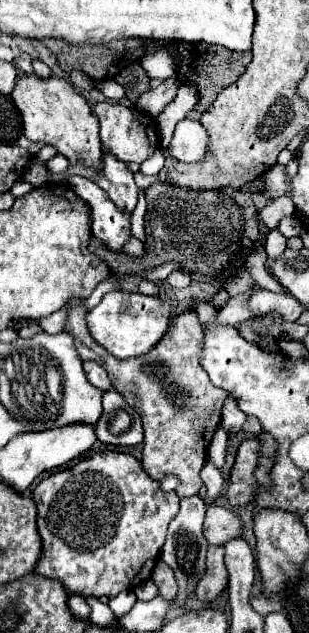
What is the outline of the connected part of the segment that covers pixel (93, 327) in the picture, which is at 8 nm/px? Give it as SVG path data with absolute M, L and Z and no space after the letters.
M115 290L105 294L101 302L87 312L87 328L99 346L103 346L117 360L127 360L149 352L165 334L169 318L171 306L163 298Z

